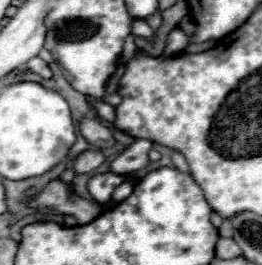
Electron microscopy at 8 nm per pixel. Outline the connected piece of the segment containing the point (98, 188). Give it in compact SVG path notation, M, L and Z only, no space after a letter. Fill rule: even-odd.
M102 173L102 175L96 175L90 179L88 183L88 191L90 195L100 203L108 203L112 199L112 191L122 183L122 177L120 175L114 175L114 173Z

